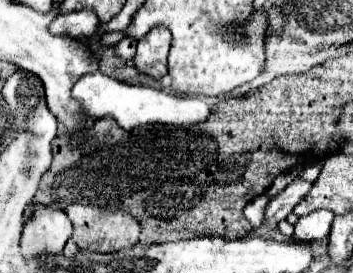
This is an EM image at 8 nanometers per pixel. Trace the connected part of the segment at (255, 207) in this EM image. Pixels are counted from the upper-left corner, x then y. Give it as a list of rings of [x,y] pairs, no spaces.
[[[268,194],[258,196],[256,200],[252,200],[252,202],[244,208],[245,218],[248,218],[254,226],[260,226],[260,222],[262,222],[262,210],[264,210],[266,204],[268,204]]]

